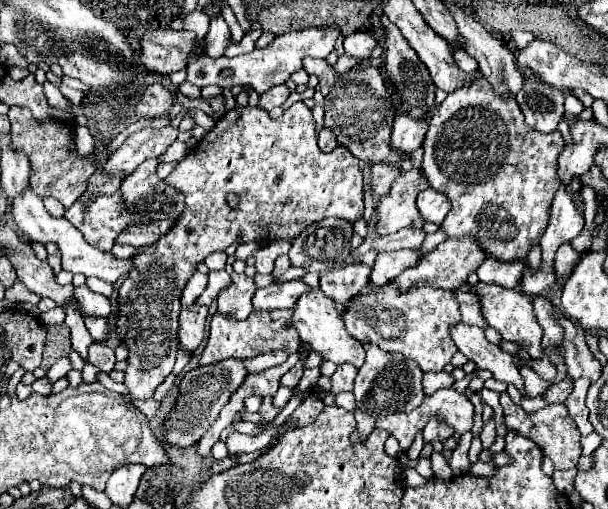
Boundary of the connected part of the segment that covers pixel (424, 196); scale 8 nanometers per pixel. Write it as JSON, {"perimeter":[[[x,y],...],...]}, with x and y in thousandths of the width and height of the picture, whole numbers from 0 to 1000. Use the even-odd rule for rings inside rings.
{"perimeter":[[[699,369],[686,385],[686,409],[689,409],[696,432],[712,436],[712,440],[722,444],[729,436],[729,428],[735,424],[742,401],[735,397],[735,389],[729,381],[722,381],[709,369]]]}

